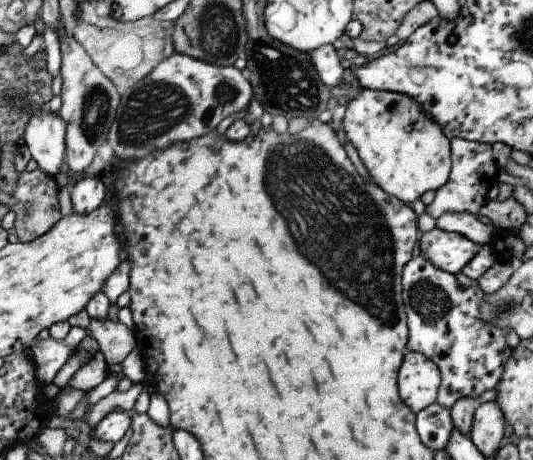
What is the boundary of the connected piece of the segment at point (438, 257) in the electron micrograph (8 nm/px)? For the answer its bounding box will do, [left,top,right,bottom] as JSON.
[418,229,481,274]

